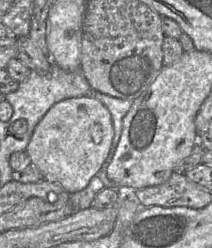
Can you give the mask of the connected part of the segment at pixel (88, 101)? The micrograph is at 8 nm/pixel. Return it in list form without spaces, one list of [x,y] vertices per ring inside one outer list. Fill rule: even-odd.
[[[93,96],[62,100],[44,115],[34,128],[26,153],[43,179],[59,184],[69,194],[82,191],[98,175],[114,138],[112,116]]]

